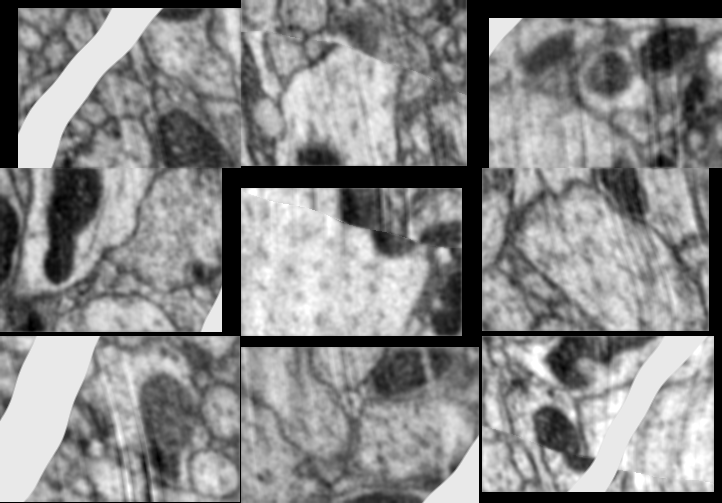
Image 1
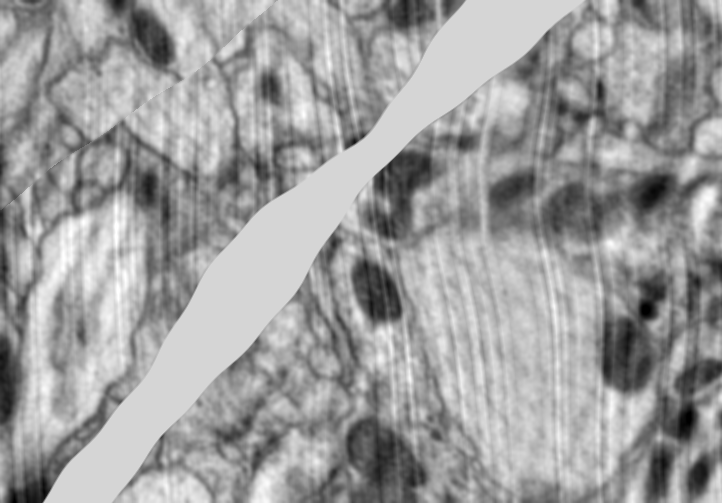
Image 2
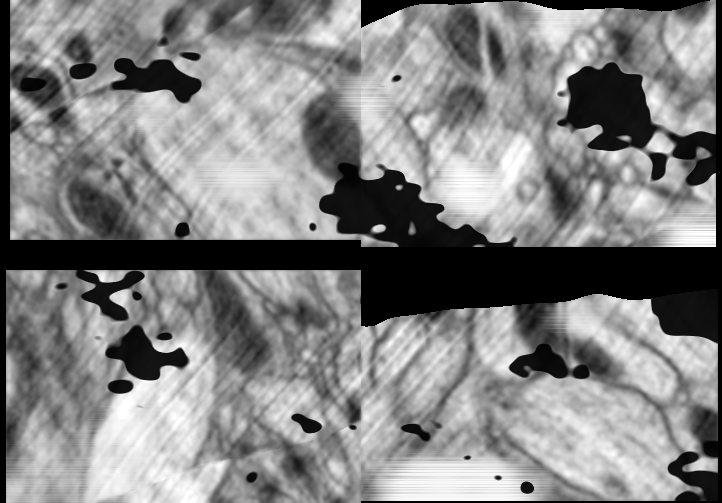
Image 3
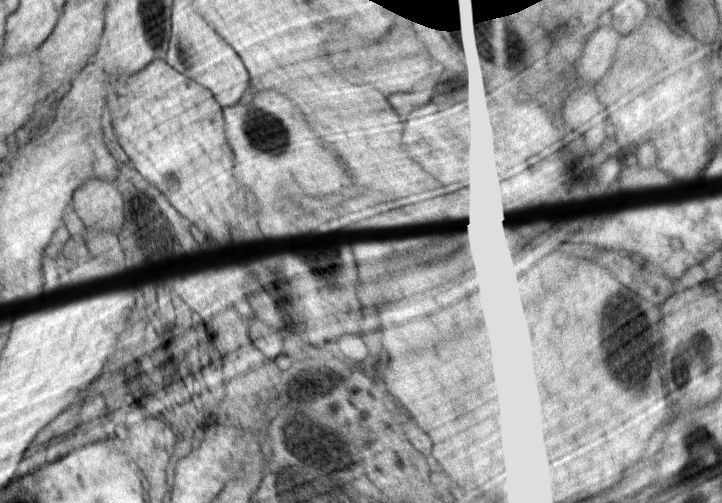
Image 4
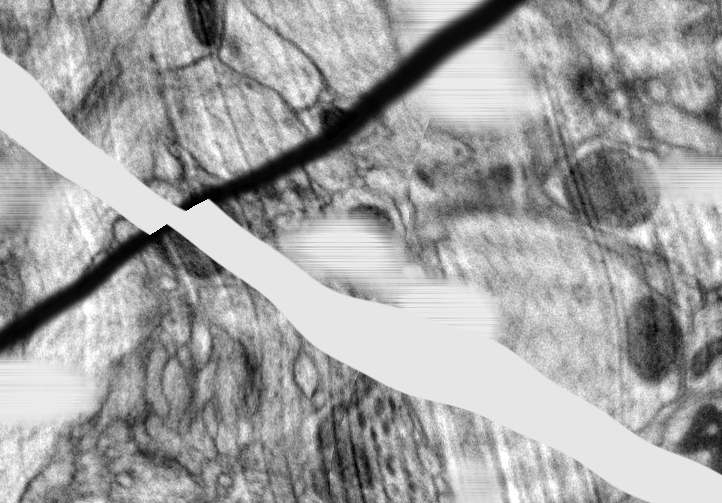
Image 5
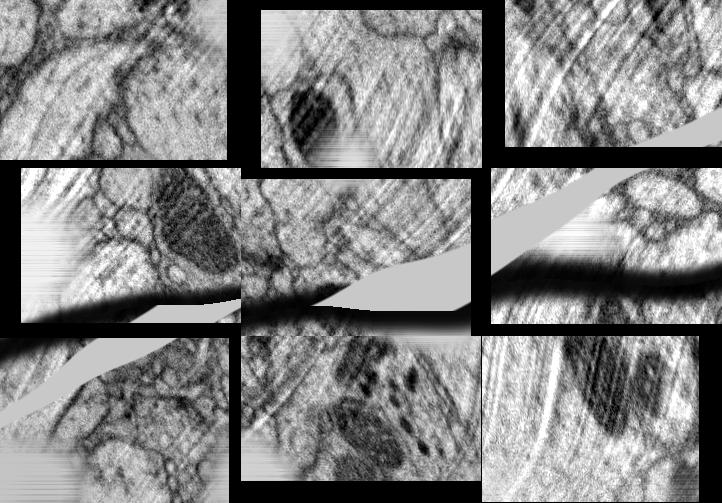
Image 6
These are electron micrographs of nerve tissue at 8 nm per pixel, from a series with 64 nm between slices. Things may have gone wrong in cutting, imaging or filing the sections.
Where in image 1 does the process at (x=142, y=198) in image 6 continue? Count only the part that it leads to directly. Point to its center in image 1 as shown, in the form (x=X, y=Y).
(x=304, y=5)

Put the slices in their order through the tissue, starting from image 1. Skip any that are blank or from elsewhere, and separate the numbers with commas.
1, 2, 3, 4, 5, 6

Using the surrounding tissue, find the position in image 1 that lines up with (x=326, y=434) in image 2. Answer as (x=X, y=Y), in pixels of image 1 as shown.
(x=131, y=133)

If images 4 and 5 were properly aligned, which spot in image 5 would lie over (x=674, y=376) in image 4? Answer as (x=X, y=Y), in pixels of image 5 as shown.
(x=692, y=369)

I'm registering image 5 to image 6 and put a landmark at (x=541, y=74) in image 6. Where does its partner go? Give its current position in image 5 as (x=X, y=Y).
(x=552, y=37)

